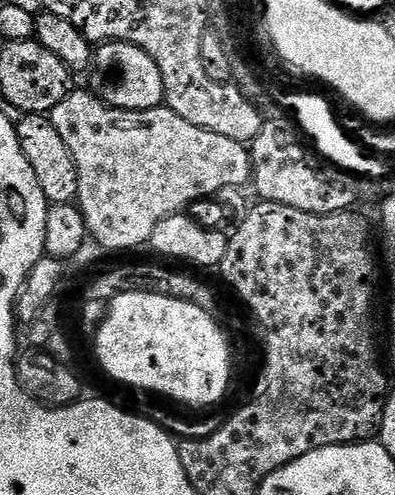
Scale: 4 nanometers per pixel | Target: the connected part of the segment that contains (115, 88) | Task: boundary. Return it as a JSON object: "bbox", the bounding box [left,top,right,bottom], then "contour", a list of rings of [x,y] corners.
{"bbox":[88,42,165,110],"contour":[[[102,42],[94,49],[88,71],[88,89],[101,101],[120,110],[156,110],[164,103],[165,89],[159,64],[135,44]]]}

